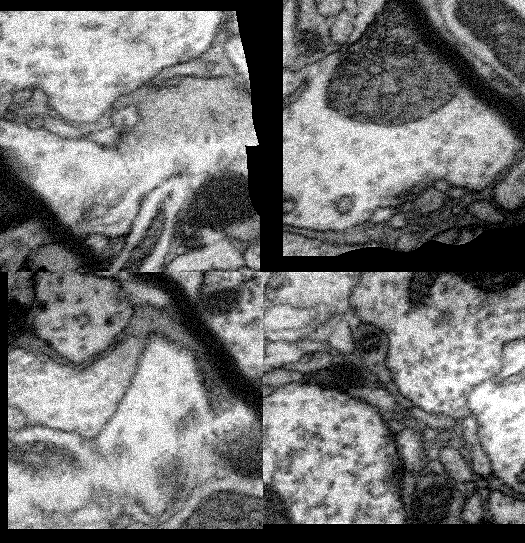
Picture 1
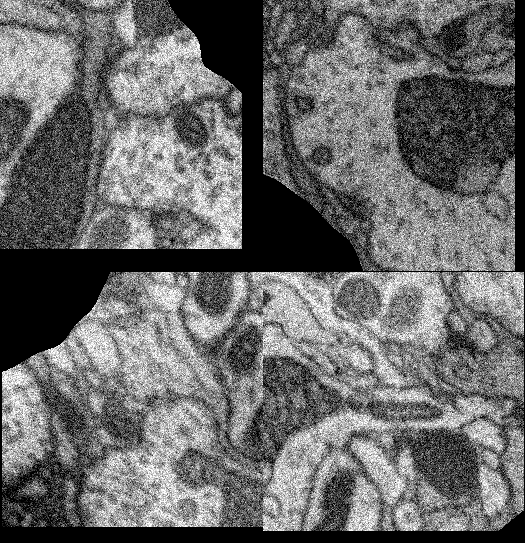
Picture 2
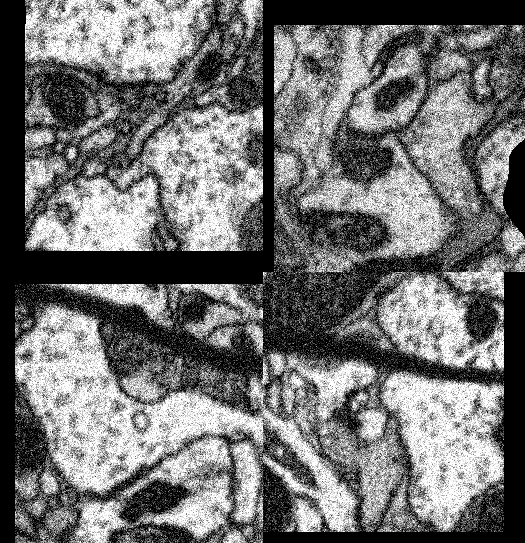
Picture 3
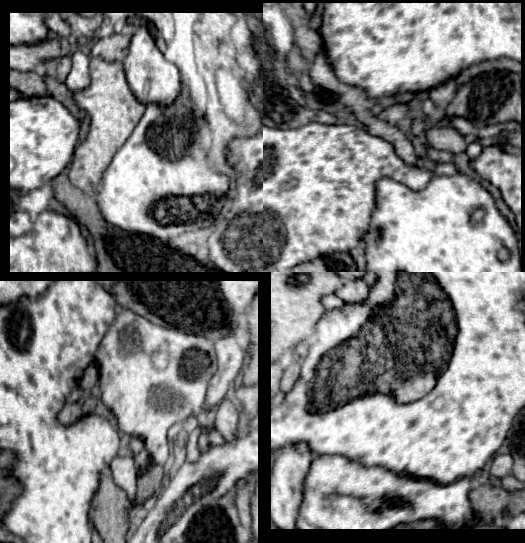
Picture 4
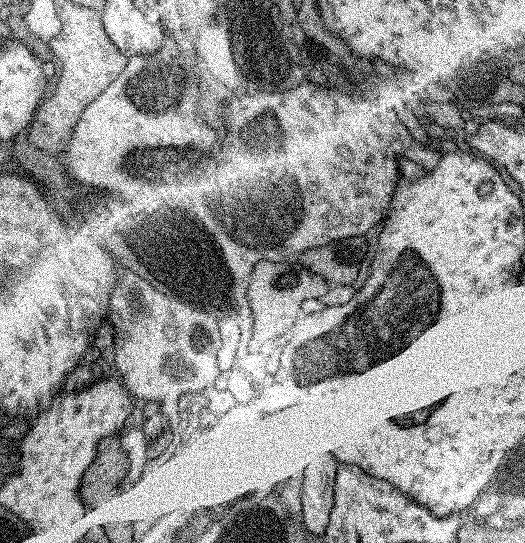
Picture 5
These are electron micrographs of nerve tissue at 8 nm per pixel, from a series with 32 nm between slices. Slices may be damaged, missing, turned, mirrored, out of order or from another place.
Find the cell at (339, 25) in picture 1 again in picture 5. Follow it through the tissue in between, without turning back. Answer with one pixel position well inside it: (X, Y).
(337, 296)

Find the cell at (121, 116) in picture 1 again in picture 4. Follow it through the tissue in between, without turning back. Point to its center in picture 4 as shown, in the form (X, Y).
(123, 472)

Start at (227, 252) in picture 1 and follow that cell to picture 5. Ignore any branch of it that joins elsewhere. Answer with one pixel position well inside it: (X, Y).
(321, 468)

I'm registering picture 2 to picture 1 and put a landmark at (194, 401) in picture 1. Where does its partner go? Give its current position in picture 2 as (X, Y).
(40, 107)

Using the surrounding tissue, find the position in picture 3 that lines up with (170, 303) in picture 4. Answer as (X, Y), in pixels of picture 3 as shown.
(312, 314)

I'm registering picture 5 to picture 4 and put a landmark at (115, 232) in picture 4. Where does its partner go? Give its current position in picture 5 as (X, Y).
(77, 189)

